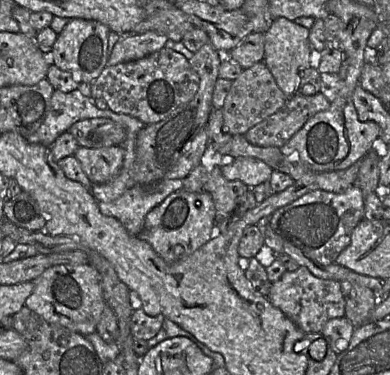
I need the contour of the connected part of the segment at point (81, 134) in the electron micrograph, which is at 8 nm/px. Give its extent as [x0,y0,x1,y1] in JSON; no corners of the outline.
[69,118,127,148]

